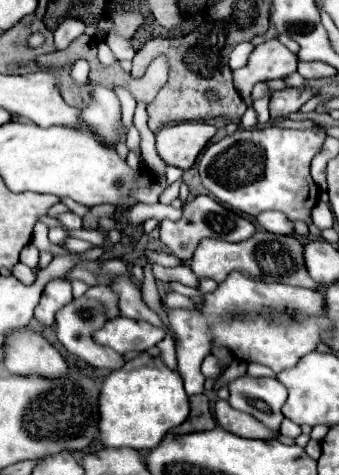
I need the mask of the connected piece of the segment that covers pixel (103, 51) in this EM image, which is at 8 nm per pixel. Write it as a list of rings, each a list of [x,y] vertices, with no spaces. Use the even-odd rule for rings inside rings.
[[[100,40],[100,42],[98,42],[98,58],[100,58],[100,62],[102,62],[102,64],[106,64],[106,66],[110,66],[110,64],[114,64],[114,62],[116,62],[116,58],[114,58],[112,50],[108,48],[108,44],[106,44],[104,40]]]

